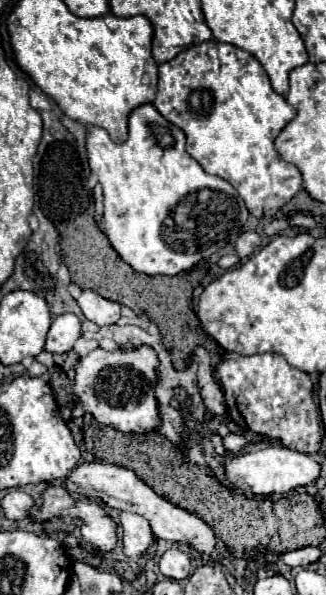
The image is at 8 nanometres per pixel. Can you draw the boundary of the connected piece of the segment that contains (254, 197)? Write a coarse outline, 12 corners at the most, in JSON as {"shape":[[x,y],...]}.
{"shape":[[217,40],[159,66],[153,106],[255,218],[303,188],[295,108]]}

